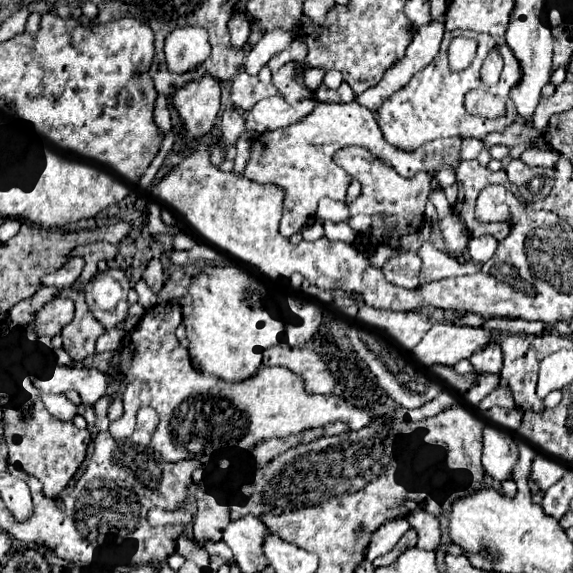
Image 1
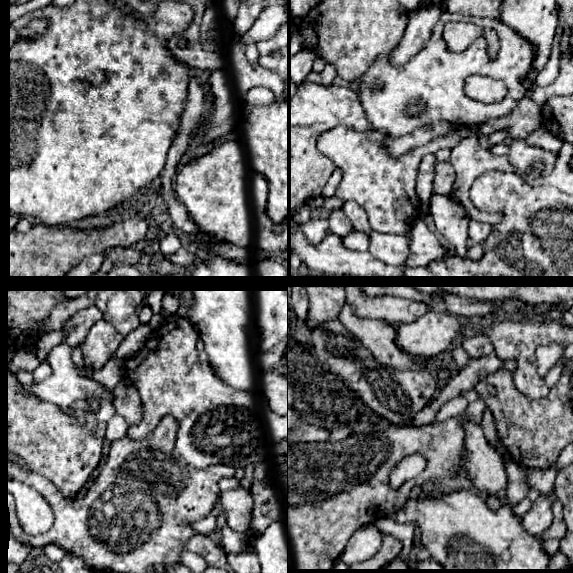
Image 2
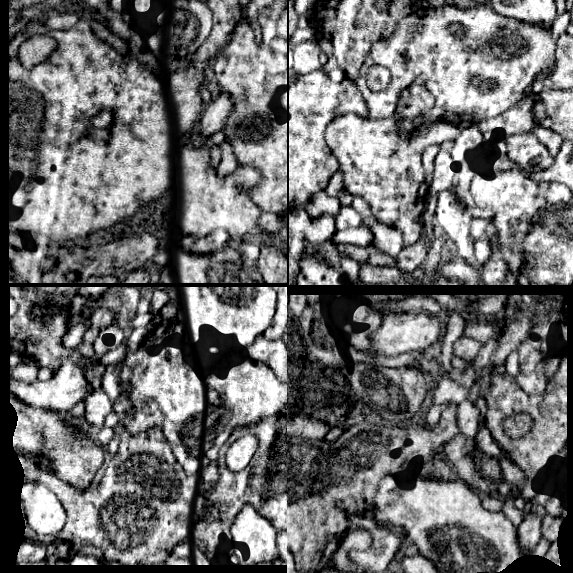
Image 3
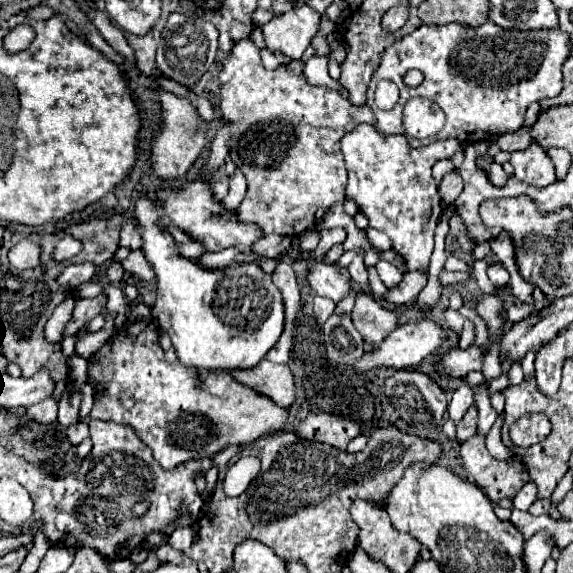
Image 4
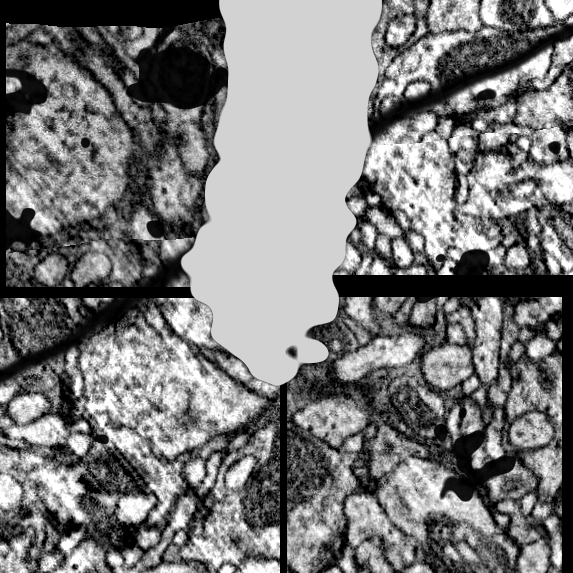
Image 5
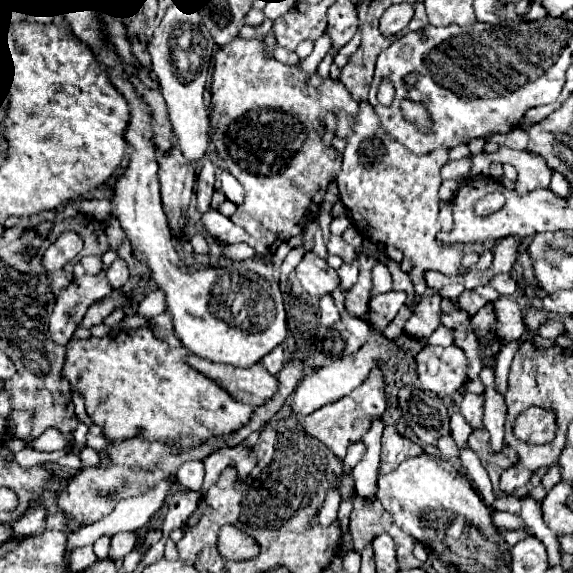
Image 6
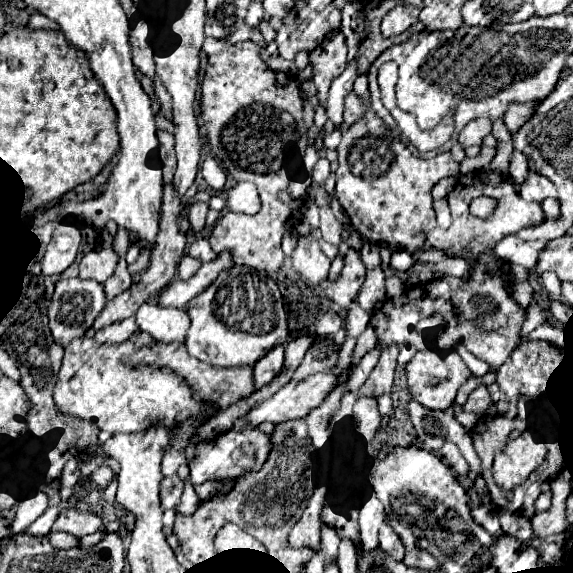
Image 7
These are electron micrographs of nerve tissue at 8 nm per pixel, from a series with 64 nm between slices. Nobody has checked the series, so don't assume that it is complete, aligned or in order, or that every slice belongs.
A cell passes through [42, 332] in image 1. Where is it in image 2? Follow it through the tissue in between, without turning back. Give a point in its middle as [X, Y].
[77, 328]

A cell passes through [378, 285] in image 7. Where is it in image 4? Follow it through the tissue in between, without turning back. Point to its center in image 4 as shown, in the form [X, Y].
[390, 275]

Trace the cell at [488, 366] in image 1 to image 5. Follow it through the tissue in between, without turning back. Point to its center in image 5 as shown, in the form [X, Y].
[444, 368]

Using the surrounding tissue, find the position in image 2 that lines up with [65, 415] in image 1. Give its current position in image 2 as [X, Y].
[80, 424]

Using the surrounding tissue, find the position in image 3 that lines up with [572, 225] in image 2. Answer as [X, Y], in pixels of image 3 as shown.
[572, 219]

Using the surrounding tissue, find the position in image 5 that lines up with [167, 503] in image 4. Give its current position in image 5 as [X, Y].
[167, 501]

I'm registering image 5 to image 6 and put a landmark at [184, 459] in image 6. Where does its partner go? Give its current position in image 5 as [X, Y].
[183, 454]

